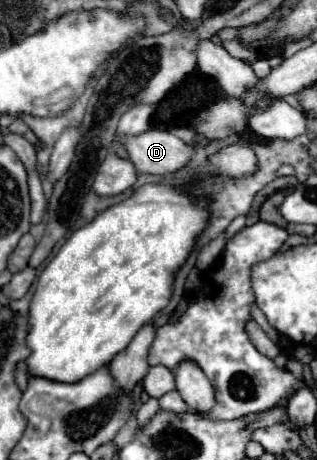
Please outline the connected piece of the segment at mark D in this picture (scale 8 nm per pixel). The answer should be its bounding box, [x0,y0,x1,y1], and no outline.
[123,131,195,175]

